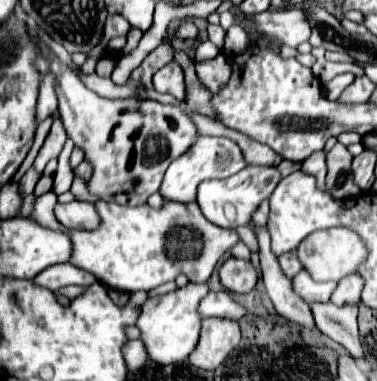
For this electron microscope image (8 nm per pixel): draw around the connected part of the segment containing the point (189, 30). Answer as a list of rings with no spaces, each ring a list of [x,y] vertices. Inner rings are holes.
[[[182,23],[176,29],[174,37],[178,37],[178,39],[194,39],[194,37],[198,37],[198,29],[194,27],[194,23]]]

